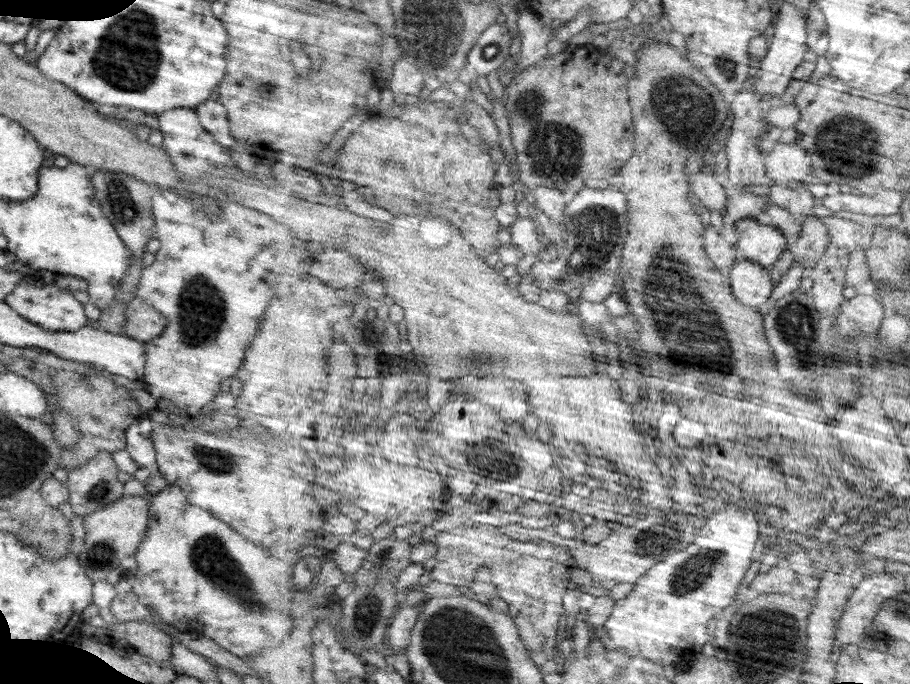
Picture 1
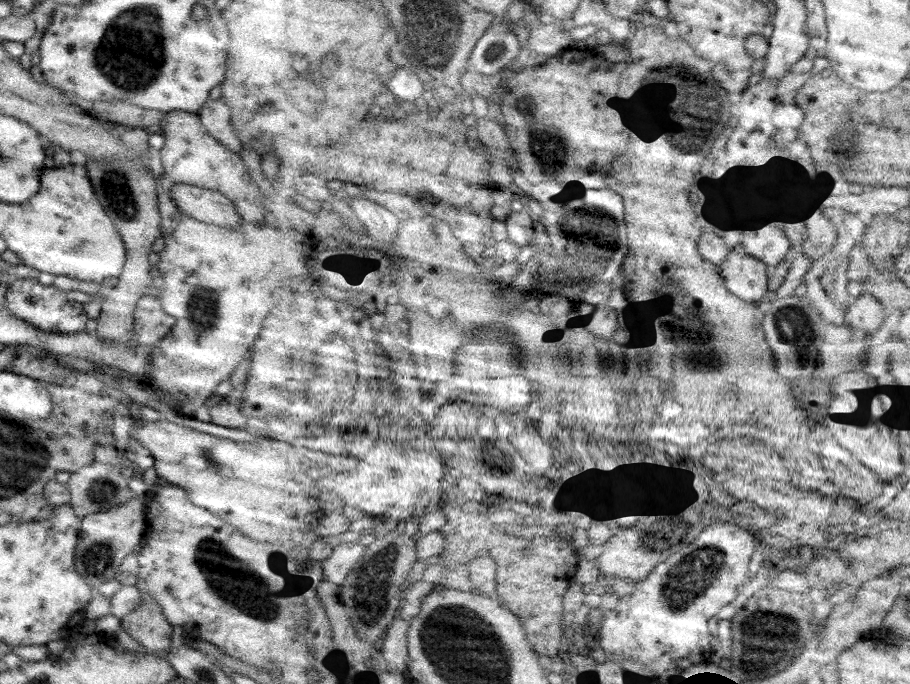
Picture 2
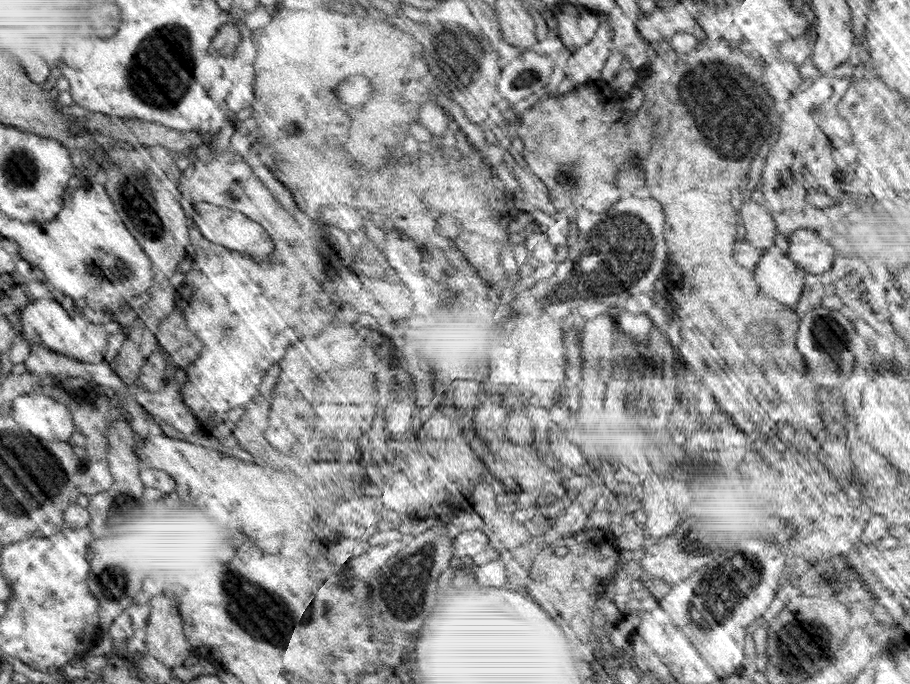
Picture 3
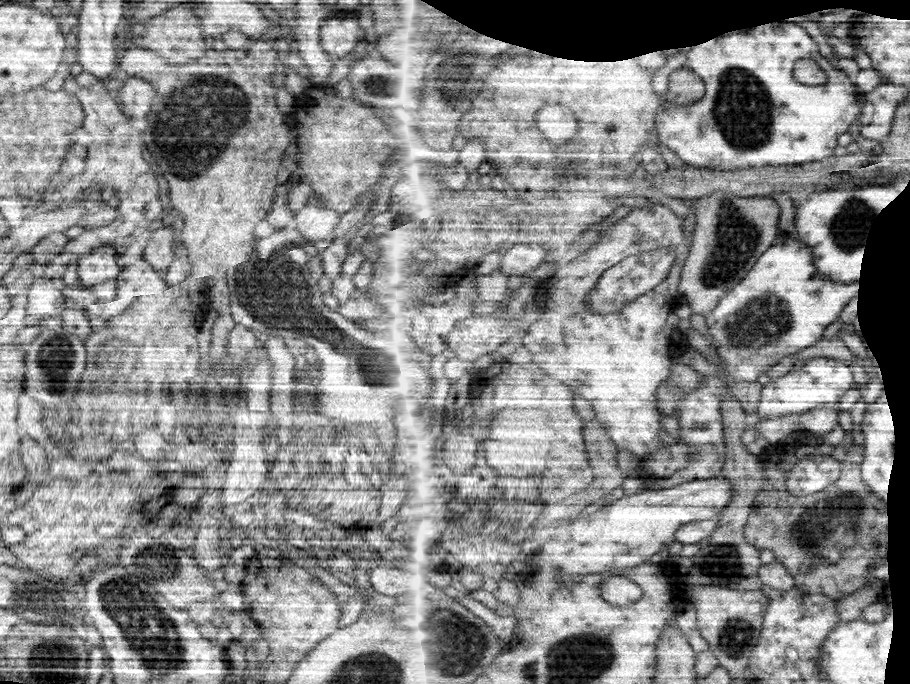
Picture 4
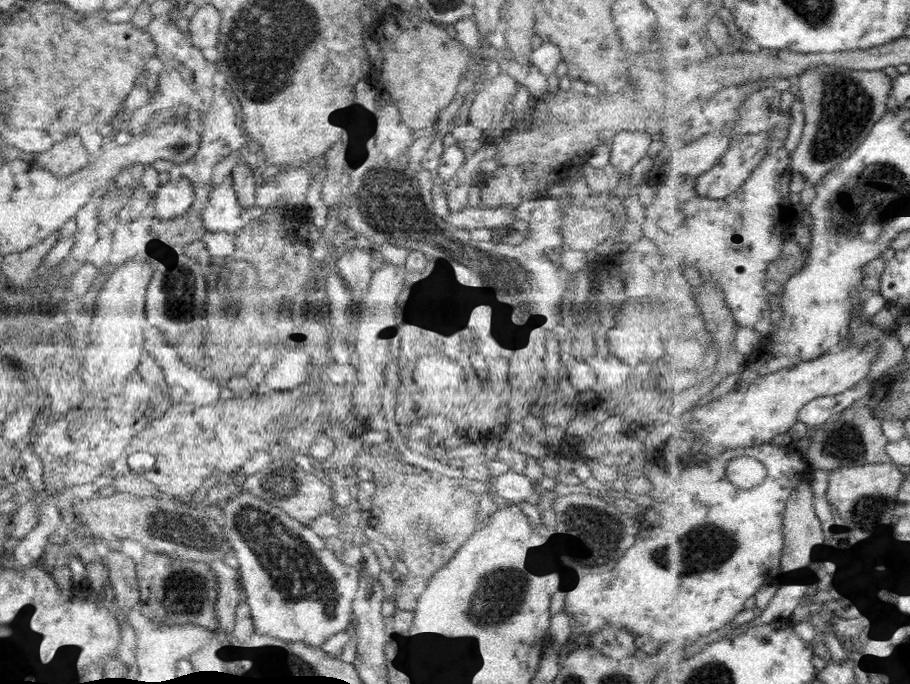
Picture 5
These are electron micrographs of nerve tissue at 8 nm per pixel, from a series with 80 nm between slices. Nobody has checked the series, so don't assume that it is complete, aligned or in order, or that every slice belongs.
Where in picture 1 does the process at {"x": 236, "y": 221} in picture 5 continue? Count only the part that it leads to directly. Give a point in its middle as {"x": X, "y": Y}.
{"x": 751, "y": 283}

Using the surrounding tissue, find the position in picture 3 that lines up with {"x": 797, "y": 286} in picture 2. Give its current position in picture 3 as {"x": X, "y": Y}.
{"x": 836, "y": 295}

